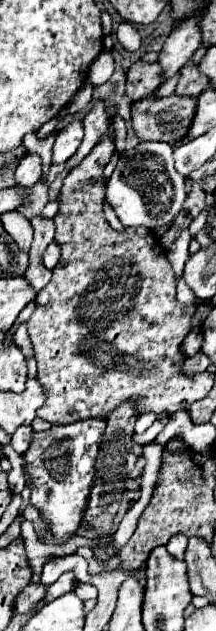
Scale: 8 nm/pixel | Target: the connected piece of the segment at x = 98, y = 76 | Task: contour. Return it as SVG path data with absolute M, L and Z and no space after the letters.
M103 51L97 57L97 61L93 61L93 65L89 67L87 79L97 87L97 85L103 85L105 81L109 81L111 75L113 75L113 57L111 57L111 53Z

